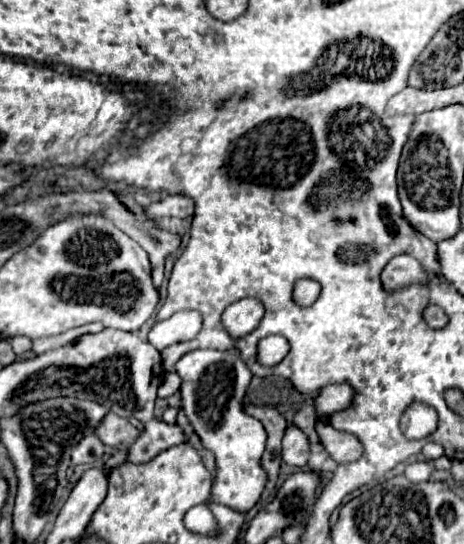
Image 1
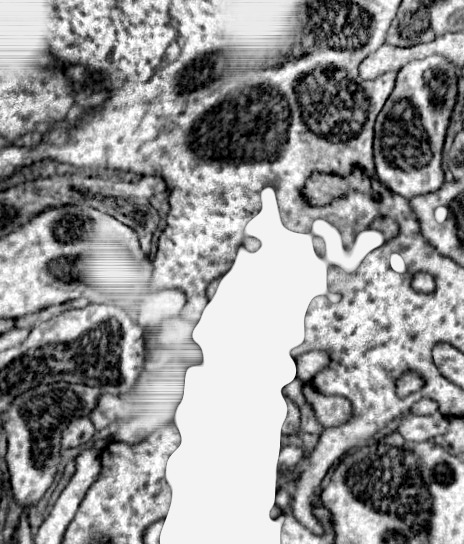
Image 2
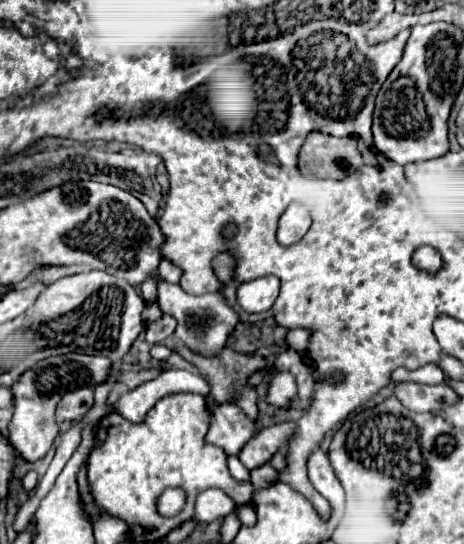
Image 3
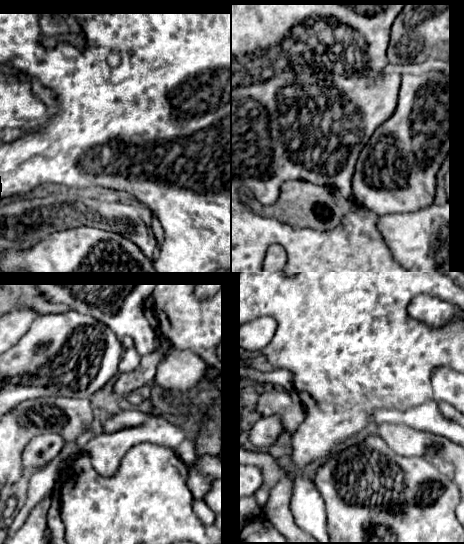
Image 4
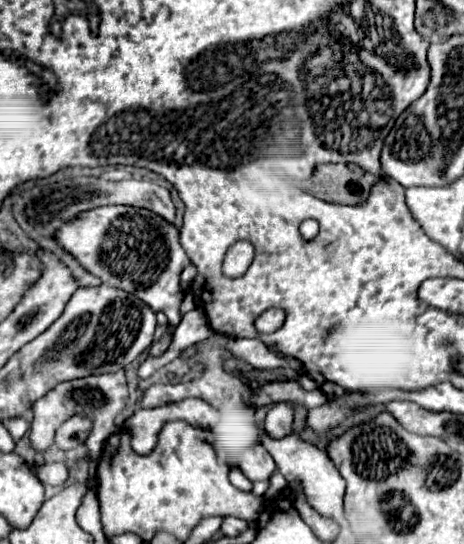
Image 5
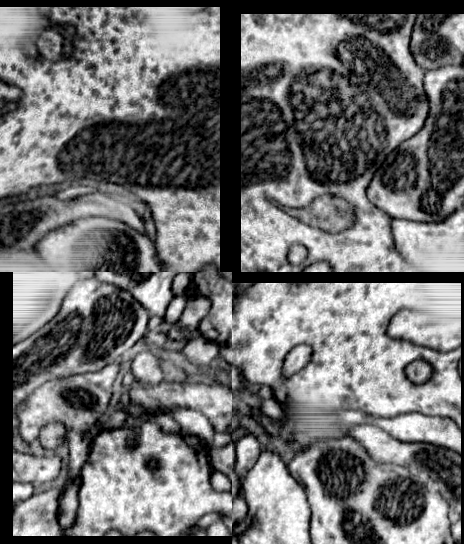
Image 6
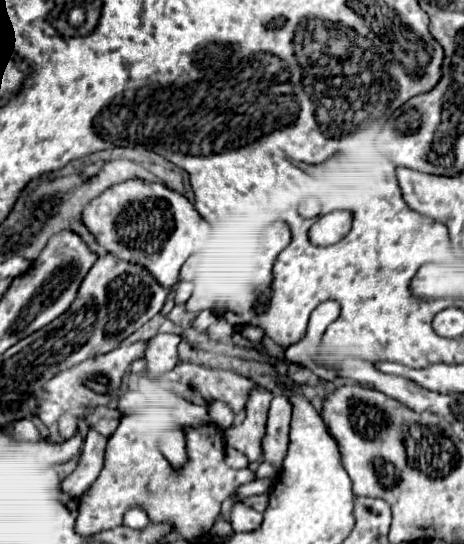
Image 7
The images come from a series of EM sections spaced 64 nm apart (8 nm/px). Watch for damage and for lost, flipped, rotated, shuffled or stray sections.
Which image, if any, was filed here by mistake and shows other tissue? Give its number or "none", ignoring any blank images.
none

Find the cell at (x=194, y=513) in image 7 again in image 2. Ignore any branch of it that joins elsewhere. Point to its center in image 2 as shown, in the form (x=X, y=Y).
(x=142, y=483)

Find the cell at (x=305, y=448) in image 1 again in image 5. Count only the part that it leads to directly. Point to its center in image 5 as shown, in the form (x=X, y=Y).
(x=280, y=422)

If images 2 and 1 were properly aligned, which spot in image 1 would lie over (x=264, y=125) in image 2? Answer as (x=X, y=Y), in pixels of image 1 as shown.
(x=288, y=157)

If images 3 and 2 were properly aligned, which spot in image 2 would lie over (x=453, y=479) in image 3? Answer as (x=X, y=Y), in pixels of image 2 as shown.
(x=452, y=509)

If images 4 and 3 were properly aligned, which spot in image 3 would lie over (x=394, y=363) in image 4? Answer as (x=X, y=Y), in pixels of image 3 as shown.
(x=398, y=320)

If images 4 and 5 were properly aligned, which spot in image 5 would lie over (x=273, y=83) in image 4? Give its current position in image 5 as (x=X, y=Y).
(x=300, y=60)

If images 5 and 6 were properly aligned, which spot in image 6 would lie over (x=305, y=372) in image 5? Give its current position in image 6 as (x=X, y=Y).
(x=279, y=397)

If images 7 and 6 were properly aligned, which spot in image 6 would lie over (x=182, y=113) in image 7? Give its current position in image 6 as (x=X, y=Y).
(x=150, y=146)

